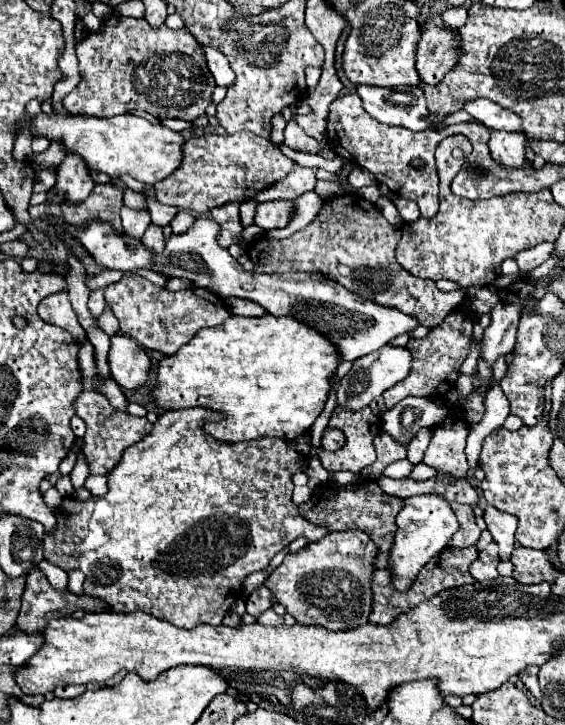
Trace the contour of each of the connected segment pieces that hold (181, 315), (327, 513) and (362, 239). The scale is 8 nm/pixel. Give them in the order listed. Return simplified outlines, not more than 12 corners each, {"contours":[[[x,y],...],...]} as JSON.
{"contours":[[[140,276],[106,286],[120,332],[176,354],[230,316],[192,286],[172,292]],[[326,482],[298,506],[312,524],[358,528],[378,546],[388,566],[402,500]],[[360,194],[256,240],[256,274],[322,272],[434,328],[464,300],[394,258],[400,228]]]}

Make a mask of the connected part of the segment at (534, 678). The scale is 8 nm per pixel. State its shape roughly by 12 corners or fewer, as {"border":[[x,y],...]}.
{"border":[[528,666],[520,672],[524,686],[542,700],[538,686],[538,666]]}

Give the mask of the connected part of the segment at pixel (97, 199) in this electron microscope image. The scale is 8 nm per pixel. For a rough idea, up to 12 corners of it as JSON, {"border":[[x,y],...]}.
{"border":[[98,184],[80,204],[62,202],[66,222],[106,220],[118,232],[124,190]]}

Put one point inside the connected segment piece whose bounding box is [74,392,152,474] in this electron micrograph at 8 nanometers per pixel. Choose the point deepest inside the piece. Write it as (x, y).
(109, 432)

